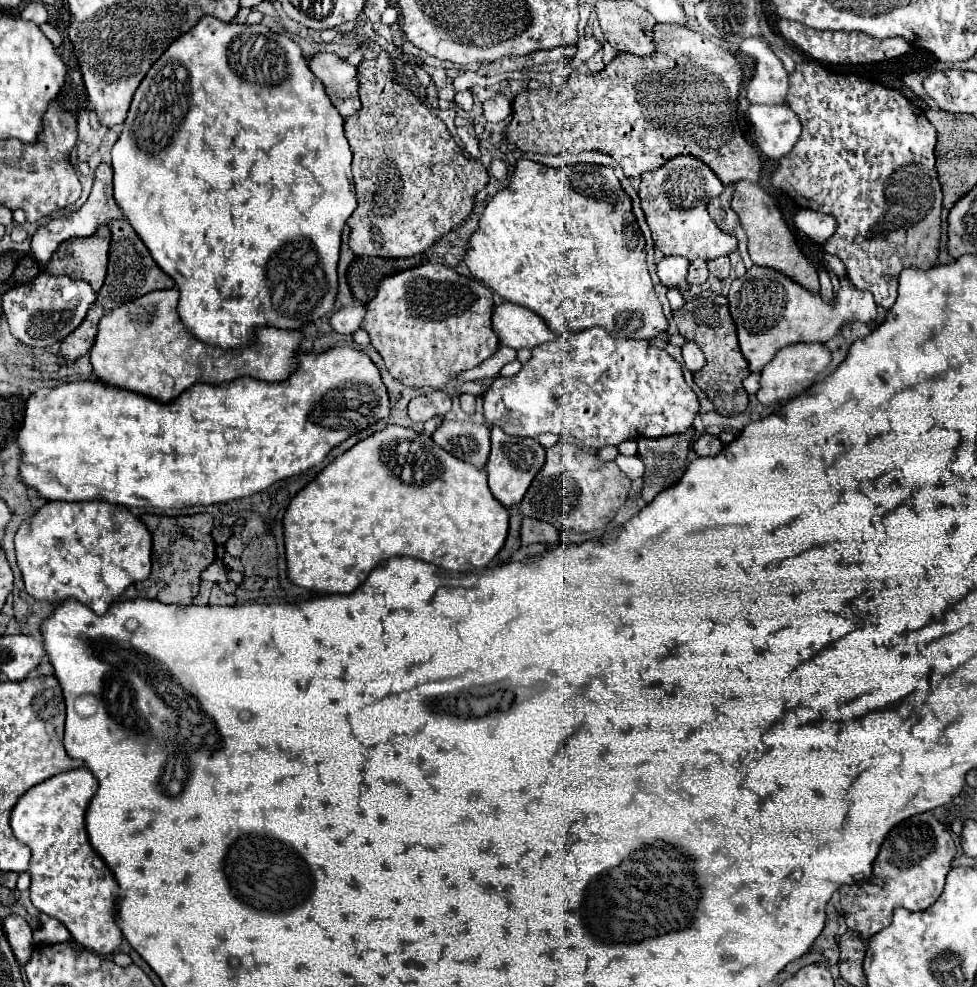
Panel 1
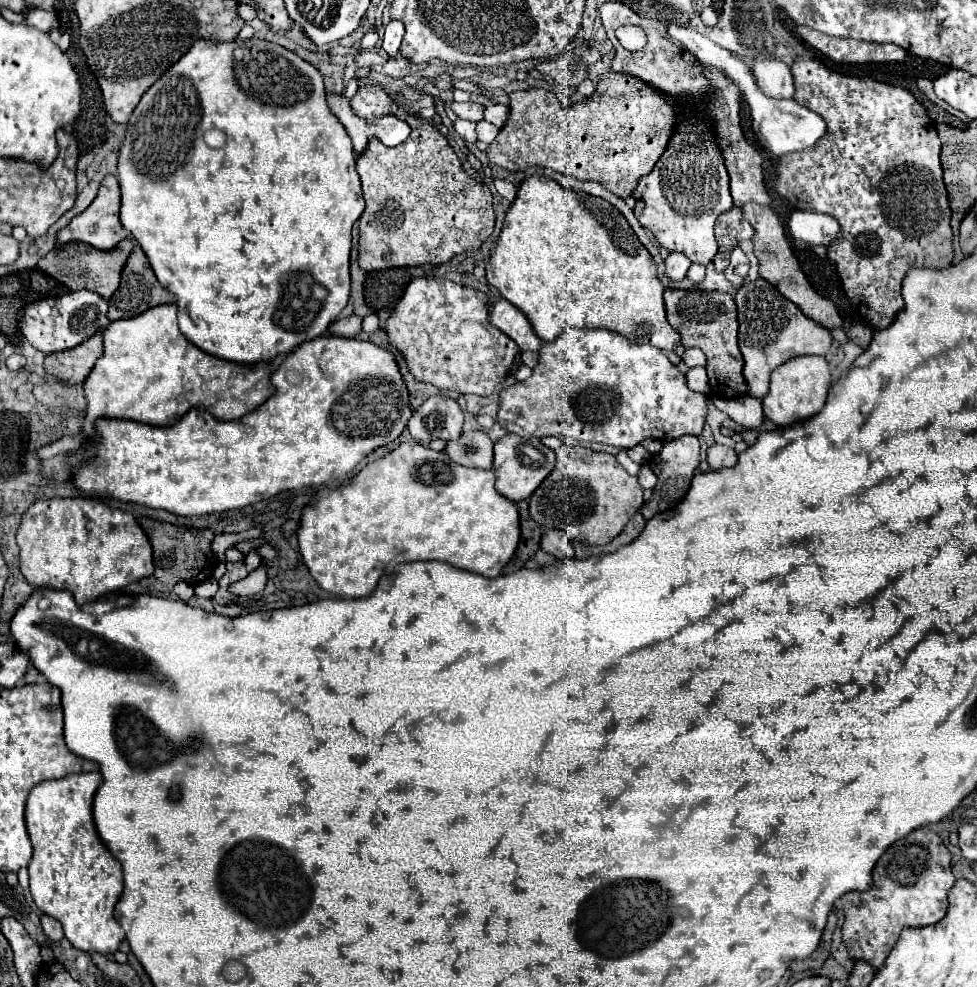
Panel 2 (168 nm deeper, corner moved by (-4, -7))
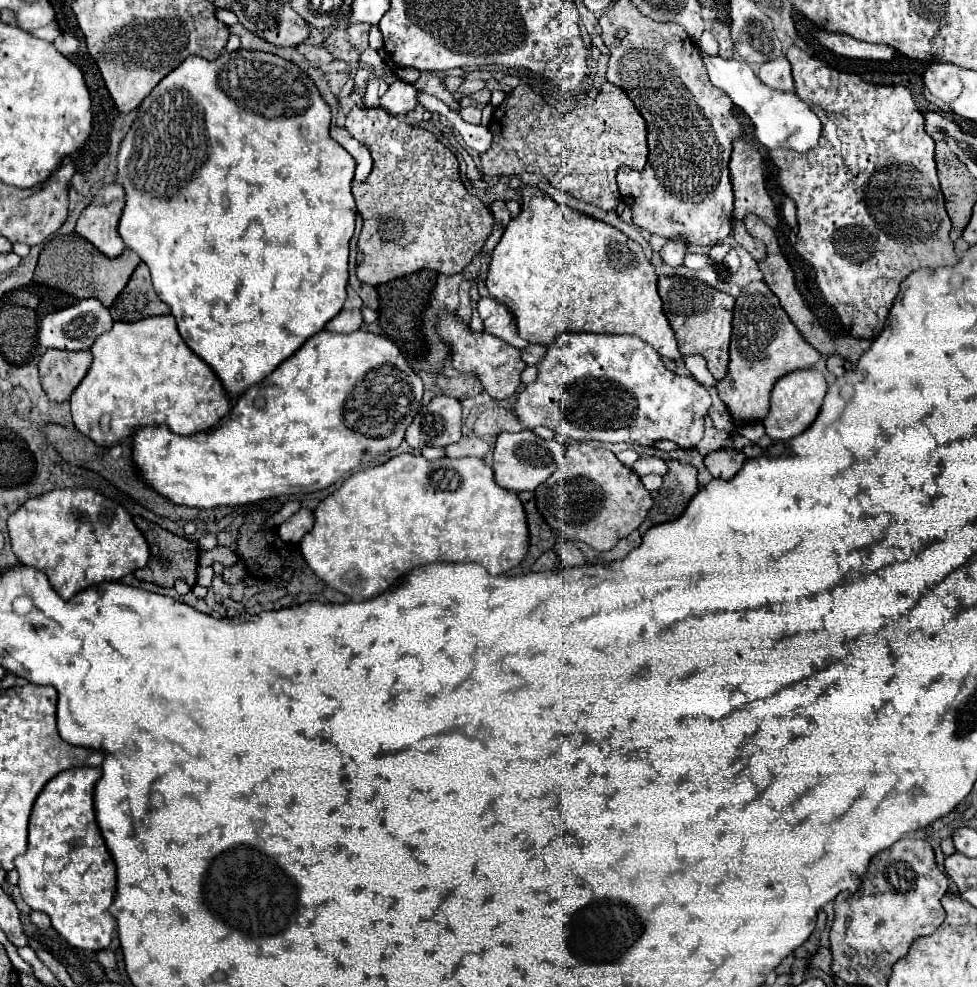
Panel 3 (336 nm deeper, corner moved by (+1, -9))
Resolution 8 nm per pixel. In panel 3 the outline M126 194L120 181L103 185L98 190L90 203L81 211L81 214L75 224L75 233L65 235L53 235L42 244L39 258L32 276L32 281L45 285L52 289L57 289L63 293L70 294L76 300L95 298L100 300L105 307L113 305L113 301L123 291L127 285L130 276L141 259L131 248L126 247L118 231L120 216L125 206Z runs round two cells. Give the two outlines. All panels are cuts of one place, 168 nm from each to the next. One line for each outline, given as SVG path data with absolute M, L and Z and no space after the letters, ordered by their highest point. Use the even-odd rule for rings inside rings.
M120 181L103 185L81 211L74 232L88 240L107 258L117 258L125 250L118 231L126 194Z
M77 233L53 235L42 244L32 281L70 294L76 300L95 298L105 307L113 305L113 301L123 291L130 276L141 259L131 248L125 247L117 258L107 258L93 244Z

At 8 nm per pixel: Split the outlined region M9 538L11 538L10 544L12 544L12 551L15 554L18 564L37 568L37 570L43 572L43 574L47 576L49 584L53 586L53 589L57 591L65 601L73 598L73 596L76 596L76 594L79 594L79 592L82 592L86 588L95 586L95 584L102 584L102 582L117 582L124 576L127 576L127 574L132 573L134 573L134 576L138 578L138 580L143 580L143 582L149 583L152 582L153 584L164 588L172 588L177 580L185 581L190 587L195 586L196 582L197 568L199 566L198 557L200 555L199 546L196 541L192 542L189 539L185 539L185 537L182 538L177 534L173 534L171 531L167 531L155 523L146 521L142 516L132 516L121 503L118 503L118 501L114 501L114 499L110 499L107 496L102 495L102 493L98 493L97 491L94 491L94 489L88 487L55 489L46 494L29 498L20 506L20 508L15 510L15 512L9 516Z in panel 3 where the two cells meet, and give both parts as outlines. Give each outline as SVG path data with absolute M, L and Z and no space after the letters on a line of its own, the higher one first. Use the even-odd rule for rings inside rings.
M88 487L55 489L47 492L46 494L29 498L23 503L23 505L20 506L20 508L15 510L15 512L9 516L10 544L12 544L12 551L15 554L18 564L37 568L37 570L43 572L43 574L47 576L49 584L51 584L53 589L57 591L58 594L60 594L60 596L66 601L73 598L73 596L76 596L76 594L79 594L79 592L82 592L86 588L95 586L95 584L102 584L102 582L117 582L124 576L127 576L127 574L132 574L136 570L145 568L145 565L150 557L149 545L147 545L147 541L145 541L143 533L138 530L136 524L133 523L132 517L133 516L130 515L121 503L102 495L102 493L94 491L94 489L90 489Z
M134 515L133 523L136 524L138 530L143 533L147 545L149 545L150 557L145 568L136 570L134 576L143 582L149 582L162 586L164 588L172 588L177 580L183 580L188 586L195 586L197 577L198 557L200 555L199 546L196 541L185 539L185 537L167 531L161 526L146 521L142 516Z

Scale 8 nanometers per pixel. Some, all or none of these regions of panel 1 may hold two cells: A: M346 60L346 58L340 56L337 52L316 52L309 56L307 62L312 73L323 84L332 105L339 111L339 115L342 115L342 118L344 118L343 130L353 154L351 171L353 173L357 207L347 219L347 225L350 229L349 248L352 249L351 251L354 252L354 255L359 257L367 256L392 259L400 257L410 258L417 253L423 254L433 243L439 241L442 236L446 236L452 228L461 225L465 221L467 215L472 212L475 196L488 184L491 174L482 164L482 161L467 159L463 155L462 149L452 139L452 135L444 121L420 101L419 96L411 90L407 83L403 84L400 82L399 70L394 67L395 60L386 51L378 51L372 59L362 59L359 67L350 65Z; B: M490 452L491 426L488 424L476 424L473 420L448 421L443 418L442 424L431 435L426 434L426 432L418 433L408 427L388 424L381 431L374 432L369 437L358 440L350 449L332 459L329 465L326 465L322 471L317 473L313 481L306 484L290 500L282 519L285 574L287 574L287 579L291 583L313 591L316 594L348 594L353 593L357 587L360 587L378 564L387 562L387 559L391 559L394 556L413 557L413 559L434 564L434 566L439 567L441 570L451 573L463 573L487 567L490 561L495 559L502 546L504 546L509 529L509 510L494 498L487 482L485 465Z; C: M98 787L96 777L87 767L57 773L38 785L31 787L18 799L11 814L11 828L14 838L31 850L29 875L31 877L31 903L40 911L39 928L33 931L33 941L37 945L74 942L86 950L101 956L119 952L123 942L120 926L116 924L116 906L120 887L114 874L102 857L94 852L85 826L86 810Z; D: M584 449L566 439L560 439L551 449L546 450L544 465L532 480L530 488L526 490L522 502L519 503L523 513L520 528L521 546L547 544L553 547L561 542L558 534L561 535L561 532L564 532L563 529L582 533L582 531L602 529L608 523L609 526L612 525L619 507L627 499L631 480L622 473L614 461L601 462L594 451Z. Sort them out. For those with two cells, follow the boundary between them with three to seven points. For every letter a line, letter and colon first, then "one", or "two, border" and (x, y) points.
A: two, border (359, 67), (358, 97), (360, 106), (356, 111), (344, 118)
B: two, border (430, 435), (438, 445), (451, 454), (480, 469), (484, 469)
C: two, border (40, 912), (56, 918), (70, 933), (73, 941)
D: two, border (523, 516), (550, 522), (560, 532)

